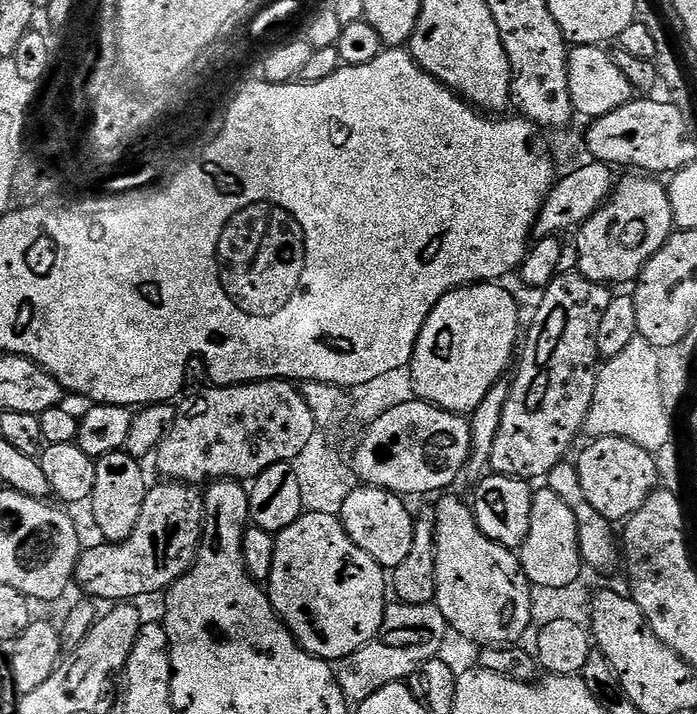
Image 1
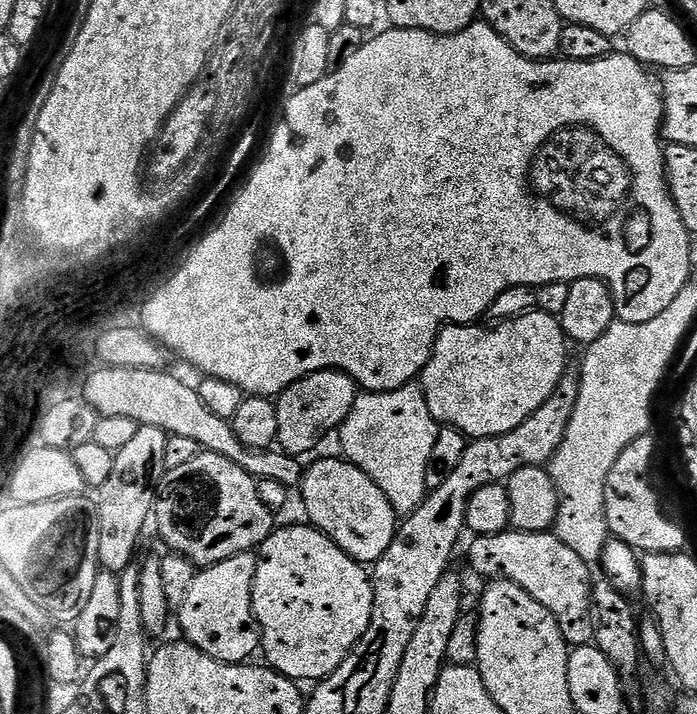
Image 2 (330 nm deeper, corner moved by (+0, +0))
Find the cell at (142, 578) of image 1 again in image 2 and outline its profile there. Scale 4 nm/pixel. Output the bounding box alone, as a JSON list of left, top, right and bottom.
[154,451,274,569]

